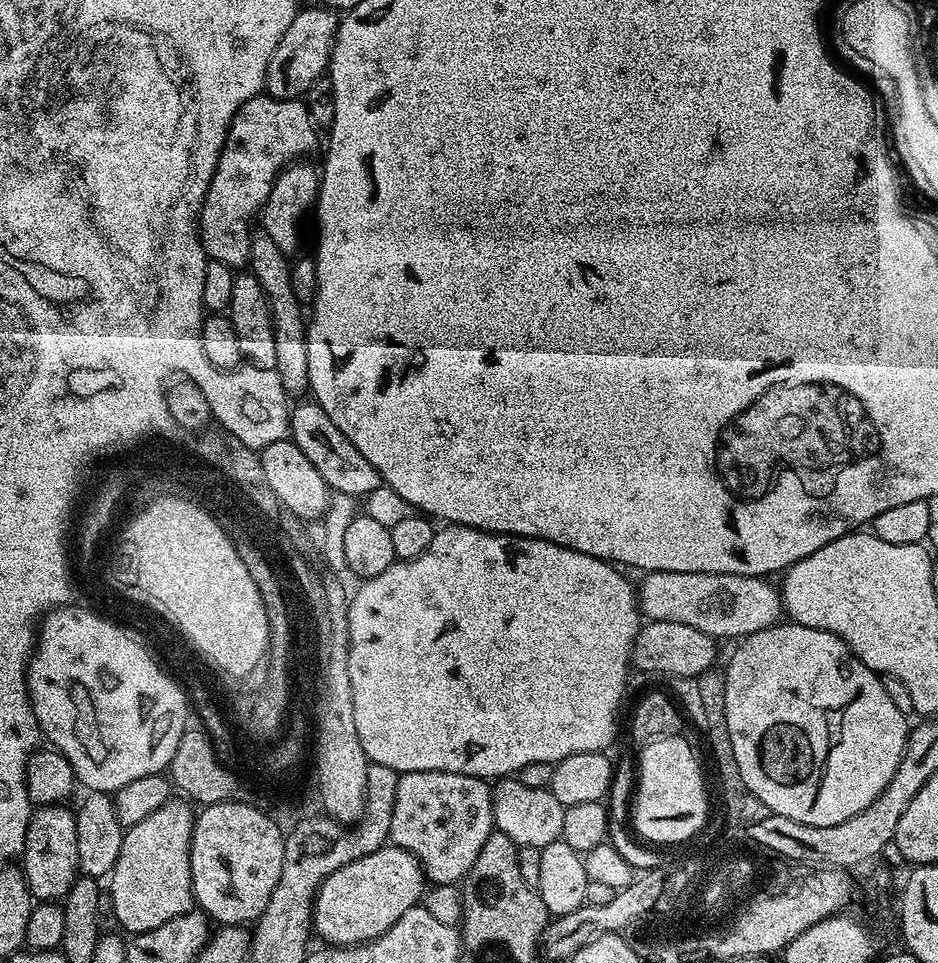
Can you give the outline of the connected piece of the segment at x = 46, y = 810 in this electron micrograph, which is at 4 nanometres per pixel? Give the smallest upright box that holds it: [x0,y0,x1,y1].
[22,804,81,902]

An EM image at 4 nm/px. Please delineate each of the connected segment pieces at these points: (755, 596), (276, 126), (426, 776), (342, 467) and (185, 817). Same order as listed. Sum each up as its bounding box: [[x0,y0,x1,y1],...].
[[638,572,785,641],[198,94,316,270],[389,772,494,885],[290,402,382,498],[110,798,194,933]]

